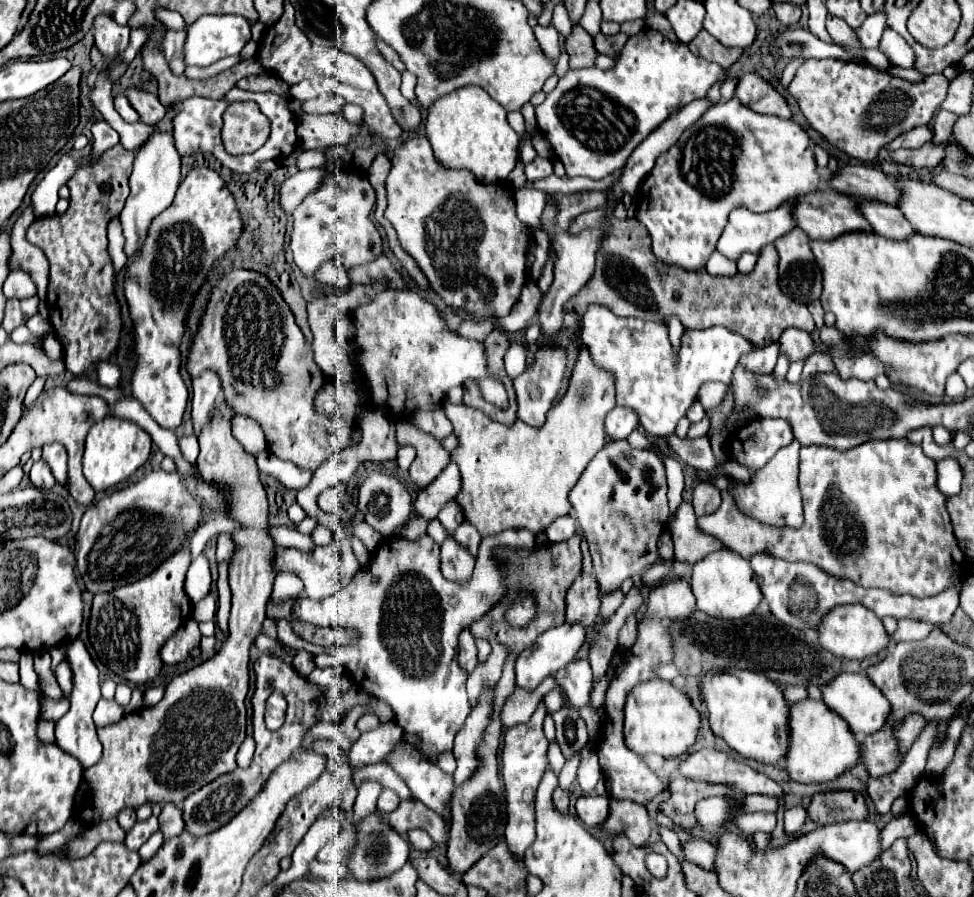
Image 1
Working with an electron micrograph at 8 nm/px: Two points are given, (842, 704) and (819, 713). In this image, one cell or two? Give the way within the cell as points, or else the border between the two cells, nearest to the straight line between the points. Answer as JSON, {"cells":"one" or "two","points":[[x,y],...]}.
{"cells":"two","points":[[823,700],[832,711],[835,711],[846,721],[850,731],[855,735],[857,742],[860,743]]}

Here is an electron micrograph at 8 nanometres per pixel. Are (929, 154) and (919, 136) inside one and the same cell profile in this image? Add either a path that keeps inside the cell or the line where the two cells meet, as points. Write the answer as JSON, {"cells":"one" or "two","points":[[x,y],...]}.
{"cells":"two","points":[[889,151],[901,148],[919,149],[920,147],[926,145],[926,143],[933,142]]}

